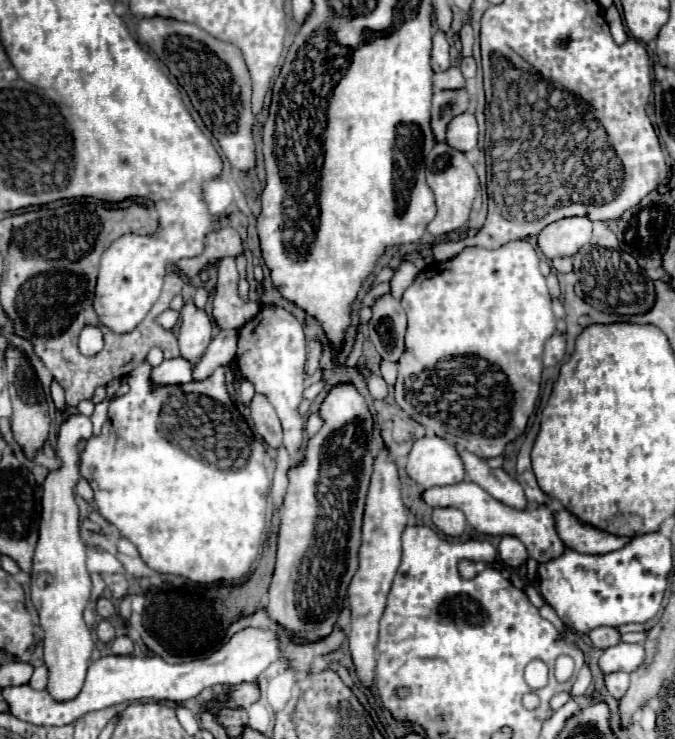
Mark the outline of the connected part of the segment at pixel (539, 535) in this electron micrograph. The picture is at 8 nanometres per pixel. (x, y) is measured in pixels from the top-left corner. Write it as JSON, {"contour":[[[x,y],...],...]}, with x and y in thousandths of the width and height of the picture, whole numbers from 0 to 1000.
{"contour":[[[681,652],[681,655],[670,655],[670,658],[652,658],[652,660],[634,660],[628,666],[628,679],[640,687],[646,685],[676,685],[690,696],[693,709],[714,720],[714,723],[729,723],[729,725],[761,725],[773,731],[773,736],[779,739],[782,750],[794,758],[794,760],[812,760],[824,752],[830,752],[836,747],[836,733],[824,720],[824,709],[821,709],[821,693],[809,685],[809,682],[782,682],[776,690],[764,690],[756,687],[744,679],[738,679],[735,674],[729,674],[720,663],[714,663],[708,655],[702,652]]]}

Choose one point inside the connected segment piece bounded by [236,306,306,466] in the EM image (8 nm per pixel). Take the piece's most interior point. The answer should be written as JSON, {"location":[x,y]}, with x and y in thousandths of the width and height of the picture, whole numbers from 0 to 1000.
{"location":[401,478]}

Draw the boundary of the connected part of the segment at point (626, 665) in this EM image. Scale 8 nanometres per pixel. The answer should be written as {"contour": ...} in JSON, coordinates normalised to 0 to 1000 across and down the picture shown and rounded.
{"contour":[[[913,871],[892,882],[886,901],[892,912],[907,909],[936,909],[942,907],[954,893],[954,877],[945,871]]]}

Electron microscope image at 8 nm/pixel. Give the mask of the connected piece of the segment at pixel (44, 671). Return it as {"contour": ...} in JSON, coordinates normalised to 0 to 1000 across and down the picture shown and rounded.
{"contour":[[[56,901],[44,917],[44,928],[53,934],[65,934],[71,928],[71,904],[68,901]]]}

